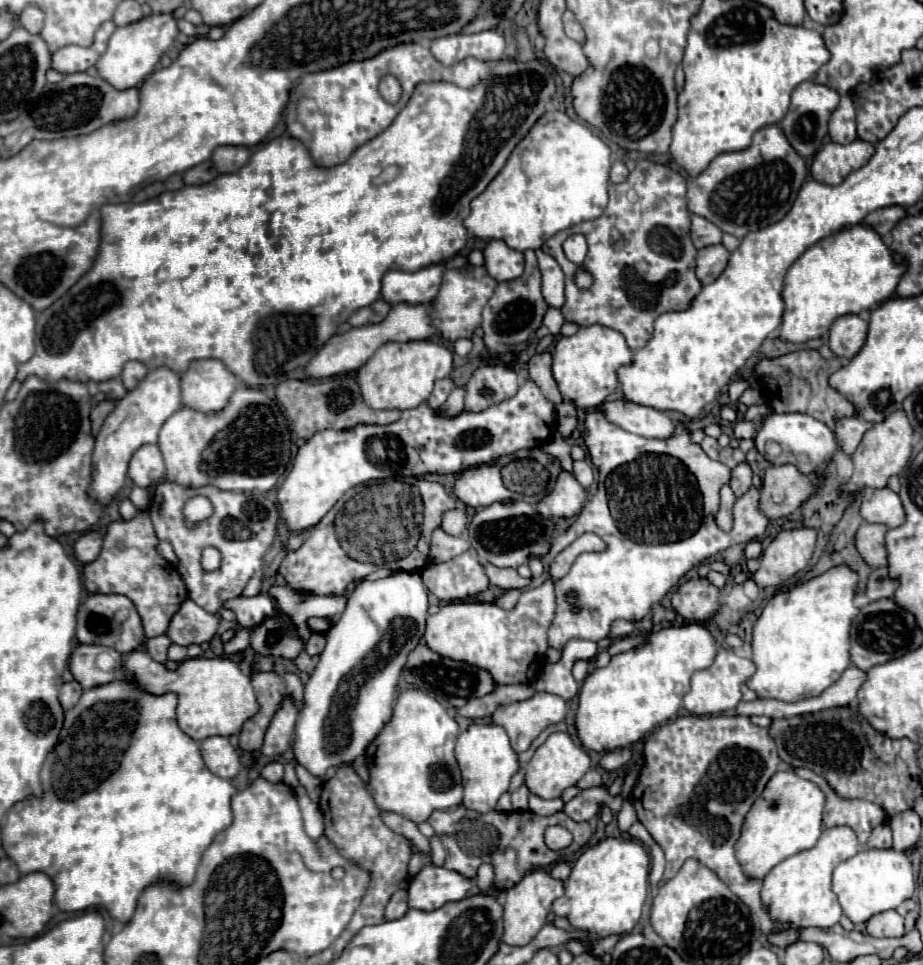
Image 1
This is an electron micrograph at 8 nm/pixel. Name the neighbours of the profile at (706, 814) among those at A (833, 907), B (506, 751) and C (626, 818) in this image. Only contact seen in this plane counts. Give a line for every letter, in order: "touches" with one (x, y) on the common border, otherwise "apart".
A: touches (767, 907)
B: apart
C: touches (634, 808)

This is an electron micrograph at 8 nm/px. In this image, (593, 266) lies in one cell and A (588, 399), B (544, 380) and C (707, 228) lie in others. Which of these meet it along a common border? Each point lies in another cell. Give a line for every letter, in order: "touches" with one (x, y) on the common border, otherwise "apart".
A: touches (614, 329)
B: apart
C: touches (689, 233)

